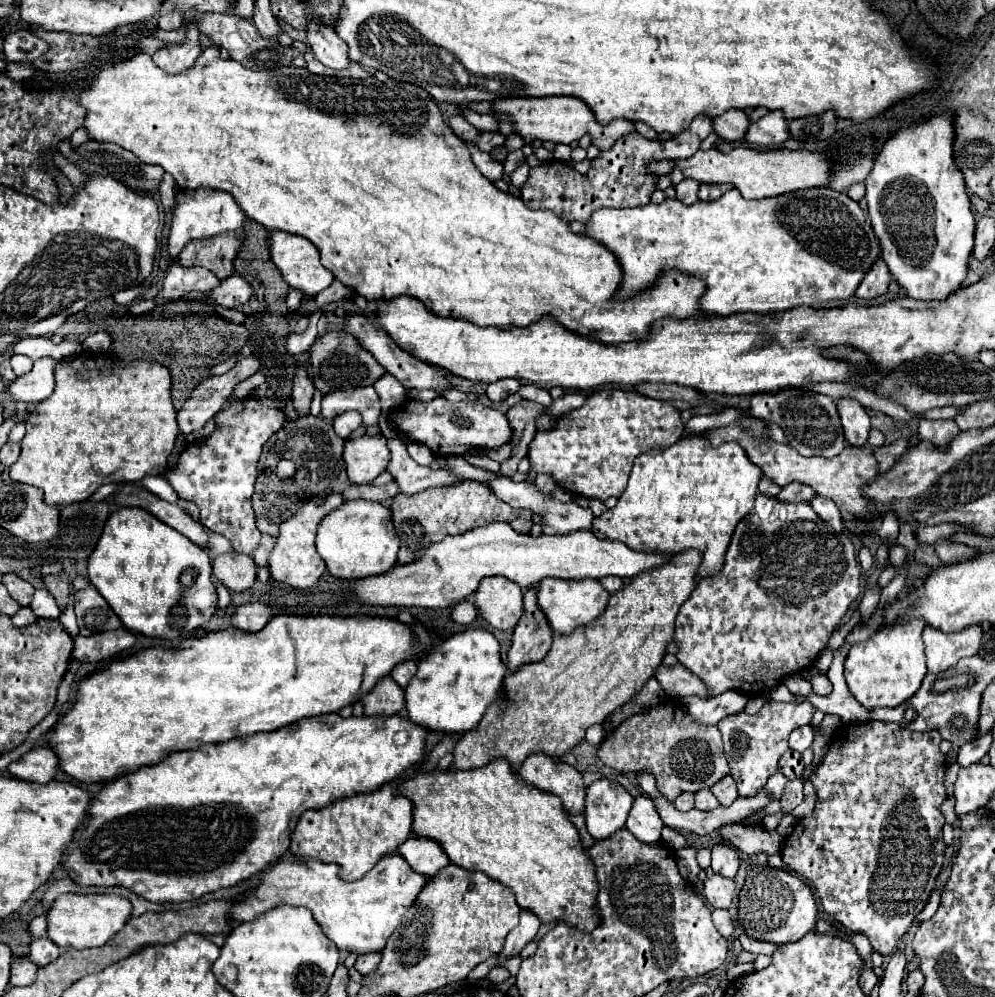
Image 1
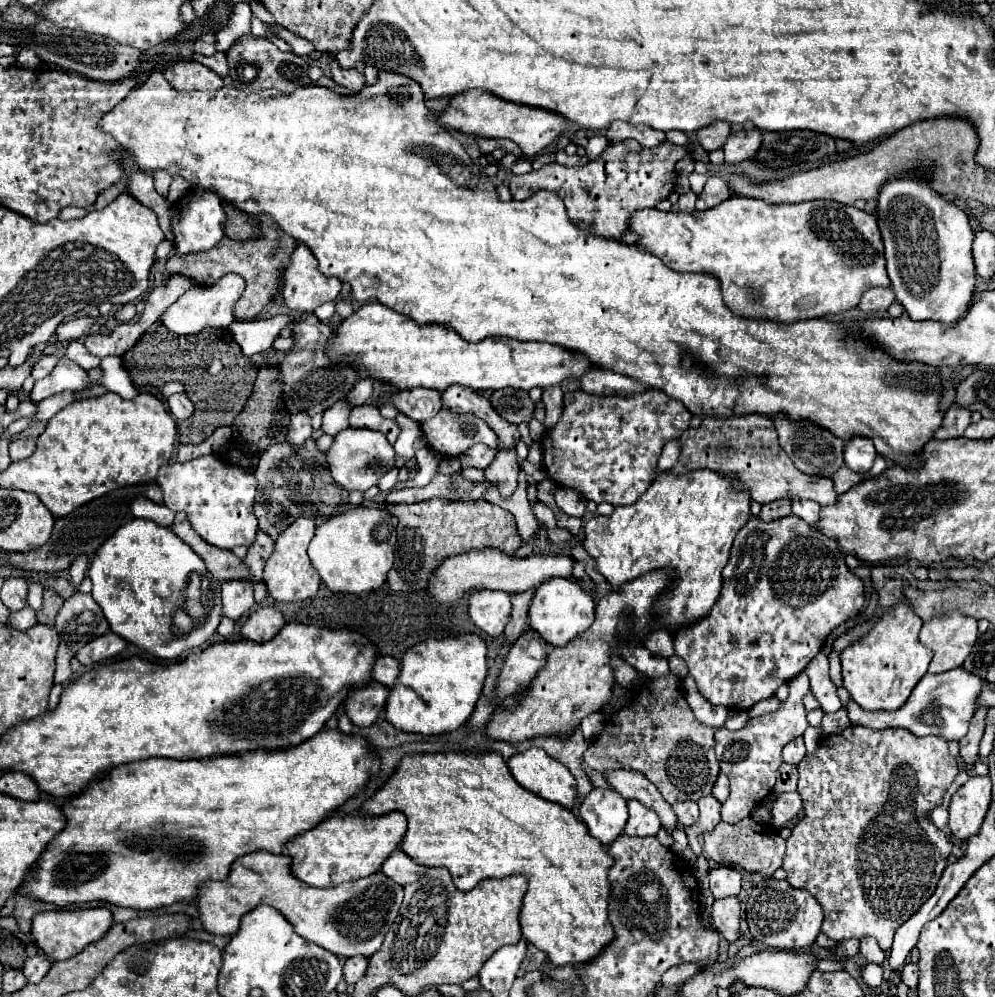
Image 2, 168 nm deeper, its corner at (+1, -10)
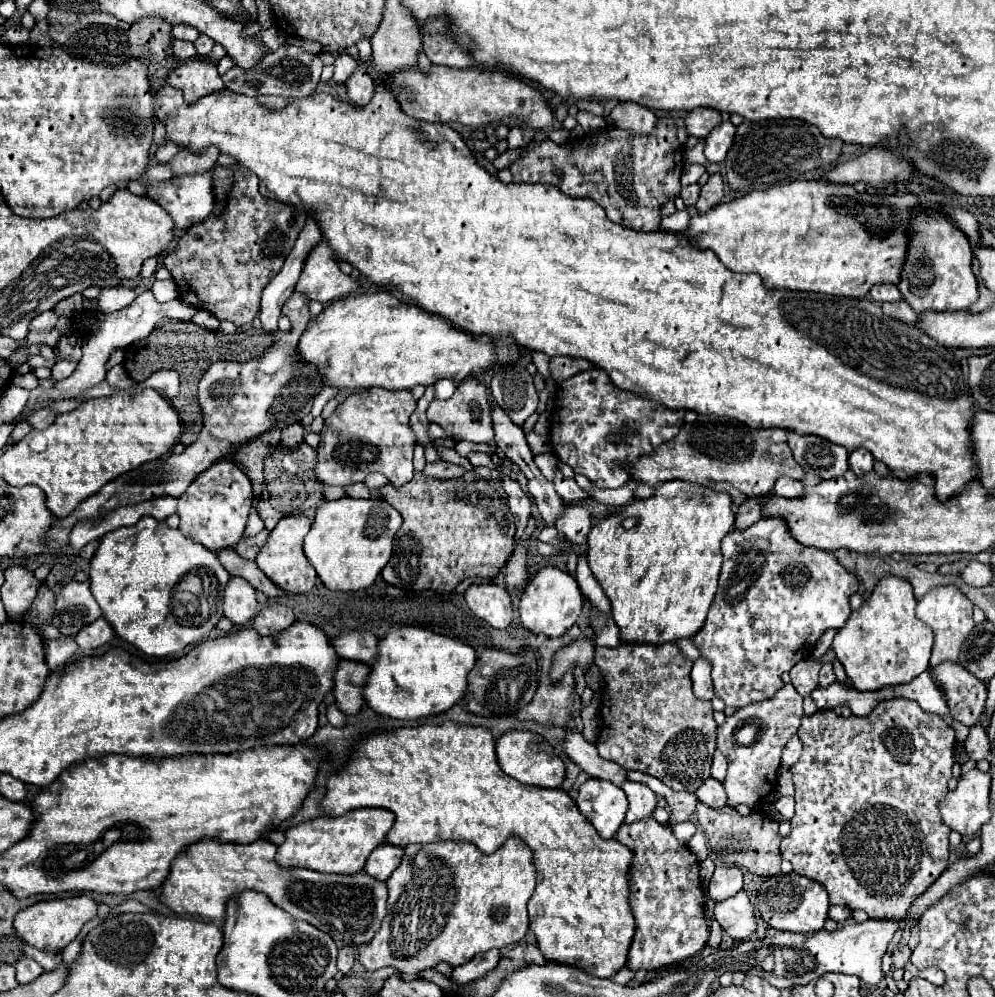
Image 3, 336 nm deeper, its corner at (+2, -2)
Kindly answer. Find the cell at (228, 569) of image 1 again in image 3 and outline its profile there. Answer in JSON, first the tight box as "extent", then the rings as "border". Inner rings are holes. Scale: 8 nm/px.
{"extent":[223,578,257,626],"border":[[[231,578],[225,588],[225,602],[223,602],[223,614],[233,624],[243,626],[257,614],[257,600],[255,590],[247,580],[243,578]]]}

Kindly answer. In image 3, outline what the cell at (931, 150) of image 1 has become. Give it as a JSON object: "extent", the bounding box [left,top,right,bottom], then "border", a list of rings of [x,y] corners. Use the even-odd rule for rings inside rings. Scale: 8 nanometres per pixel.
{"extent":[899,208,977,312],"border":[[[927,208],[911,222],[911,248],[903,266],[899,292],[907,304],[917,312],[945,312],[945,310],[969,310],[977,300],[977,280],[971,270],[973,250],[963,232],[959,232],[947,216]]]}

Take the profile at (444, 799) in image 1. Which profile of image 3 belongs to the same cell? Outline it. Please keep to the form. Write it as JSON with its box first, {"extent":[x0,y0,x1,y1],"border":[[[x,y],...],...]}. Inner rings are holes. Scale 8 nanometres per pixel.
{"extent":[321,722,635,978],"border":[[[443,722],[439,726],[435,724],[421,724],[421,726],[415,726],[415,728],[393,728],[393,730],[375,730],[371,734],[365,734],[361,736],[361,740],[357,740],[357,744],[353,746],[351,754],[349,754],[349,760],[345,766],[341,766],[335,774],[331,774],[327,778],[327,792],[321,800],[321,810],[327,814],[327,816],[343,816],[345,812],[353,810],[353,808],[365,808],[365,806],[379,806],[379,808],[385,808],[389,812],[395,814],[395,822],[391,826],[391,830],[387,832],[385,836],[385,842],[387,844],[393,844],[393,846],[401,846],[405,848],[407,844],[413,844],[413,842],[437,842],[437,840],[469,840],[473,842],[481,852],[485,854],[491,854],[495,852],[495,848],[499,848],[509,836],[517,834],[519,838],[523,838],[533,850],[535,850],[535,868],[537,868],[537,888],[529,900],[529,928],[533,930],[535,938],[537,938],[537,946],[541,950],[541,954],[549,960],[549,962],[557,962],[557,964],[569,964],[569,966],[575,966],[591,976],[597,976],[597,978],[611,978],[615,976],[621,968],[627,966],[627,948],[631,948],[631,940],[633,940],[633,934],[635,934],[635,918],[633,918],[633,912],[631,912],[631,906],[629,906],[629,872],[631,872],[631,864],[633,864],[633,852],[623,846],[619,840],[611,838],[611,840],[603,840],[601,836],[597,836],[595,828],[583,820],[585,816],[579,812],[579,808],[575,806],[575,802],[571,800],[571,796],[561,790],[561,788],[539,788],[539,786],[525,786],[517,780],[513,780],[511,776],[503,774],[503,770],[499,768],[499,762],[495,758],[495,738],[491,736],[491,732],[487,728],[481,728],[481,726],[471,726],[471,724],[457,724],[457,722]]]}

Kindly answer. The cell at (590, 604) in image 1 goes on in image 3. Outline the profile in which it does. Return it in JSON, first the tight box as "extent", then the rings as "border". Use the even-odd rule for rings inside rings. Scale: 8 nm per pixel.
{"extent":[519,566,583,638],"border":[[[555,566],[541,568],[537,576],[521,592],[519,602],[521,624],[535,634],[545,634],[549,638],[563,636],[575,624],[581,610],[583,610],[583,594],[579,590],[577,580],[569,572],[559,570]]]}

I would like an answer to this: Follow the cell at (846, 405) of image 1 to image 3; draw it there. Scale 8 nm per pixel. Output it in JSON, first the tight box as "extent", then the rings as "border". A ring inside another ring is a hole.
{"extent":[849,448,875,476],"border":[[[857,448],[857,450],[853,450],[853,452],[849,454],[849,466],[851,466],[851,470],[853,470],[855,474],[859,474],[859,476],[871,472],[871,470],[873,470],[873,462],[875,462],[875,460],[873,460],[871,452],[867,452],[867,450],[863,450],[863,448]]]}

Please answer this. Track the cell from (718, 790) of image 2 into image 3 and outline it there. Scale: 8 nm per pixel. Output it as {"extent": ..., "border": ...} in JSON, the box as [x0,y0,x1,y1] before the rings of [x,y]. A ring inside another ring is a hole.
{"extent":[711,750,727,782],"border":[[[715,750],[715,756],[713,756],[713,766],[711,766],[711,776],[717,778],[719,782],[725,780],[725,772],[727,772],[727,758]]]}

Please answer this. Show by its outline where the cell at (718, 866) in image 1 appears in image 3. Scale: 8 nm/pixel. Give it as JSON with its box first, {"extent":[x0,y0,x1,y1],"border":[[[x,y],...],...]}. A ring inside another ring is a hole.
{"extent":[709,866,743,902],"border":[[[717,866],[709,882],[709,896],[715,902],[735,896],[743,888],[743,874],[735,866]]]}

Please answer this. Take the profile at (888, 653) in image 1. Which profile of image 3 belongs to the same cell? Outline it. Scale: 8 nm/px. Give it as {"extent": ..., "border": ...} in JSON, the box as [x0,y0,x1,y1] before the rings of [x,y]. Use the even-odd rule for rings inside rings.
{"extent":[831,576,933,692],"border":[[[883,576],[861,608],[853,610],[845,626],[837,630],[831,648],[837,660],[845,666],[855,690],[867,692],[905,684],[929,668],[933,632],[915,616],[915,606],[917,600],[907,580],[899,576]]]}

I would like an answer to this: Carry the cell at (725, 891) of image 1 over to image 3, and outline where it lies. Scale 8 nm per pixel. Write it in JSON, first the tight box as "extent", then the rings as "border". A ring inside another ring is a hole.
{"extent":[715,890,757,942],"border":[[[743,890],[715,904],[715,920],[737,942],[749,940],[757,932],[755,908]]]}

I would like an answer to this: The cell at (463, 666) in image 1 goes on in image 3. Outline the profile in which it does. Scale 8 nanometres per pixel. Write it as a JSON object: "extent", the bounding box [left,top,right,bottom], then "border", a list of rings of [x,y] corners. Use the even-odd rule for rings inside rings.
{"extent":[363,626,475,720],"border":[[[403,626],[389,630],[385,638],[379,640],[377,660],[371,666],[371,676],[367,676],[367,688],[363,688],[363,700],[369,708],[381,716],[397,720],[419,720],[425,716],[435,716],[457,704],[467,690],[467,672],[475,666],[475,650],[461,640],[447,638],[435,632],[421,632],[417,626]]]}

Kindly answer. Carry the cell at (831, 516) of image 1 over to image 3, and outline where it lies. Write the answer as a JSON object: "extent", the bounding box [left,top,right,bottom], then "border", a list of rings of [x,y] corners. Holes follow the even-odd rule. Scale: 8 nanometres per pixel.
{"extent":[775,476,803,498],"border":[[[779,476],[777,478],[777,484],[775,484],[775,490],[779,496],[785,496],[785,498],[795,498],[795,496],[803,496],[803,484],[791,476]]]}

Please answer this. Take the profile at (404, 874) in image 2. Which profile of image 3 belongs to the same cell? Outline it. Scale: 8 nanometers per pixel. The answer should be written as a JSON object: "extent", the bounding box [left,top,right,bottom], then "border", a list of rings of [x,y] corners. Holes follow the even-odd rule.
{"extent":[363,844,403,880],"border":[[[379,844],[379,848],[375,848],[363,870],[367,870],[369,876],[375,876],[377,880],[387,880],[389,874],[399,866],[403,856],[403,848],[399,846],[391,846],[391,844]]]}

